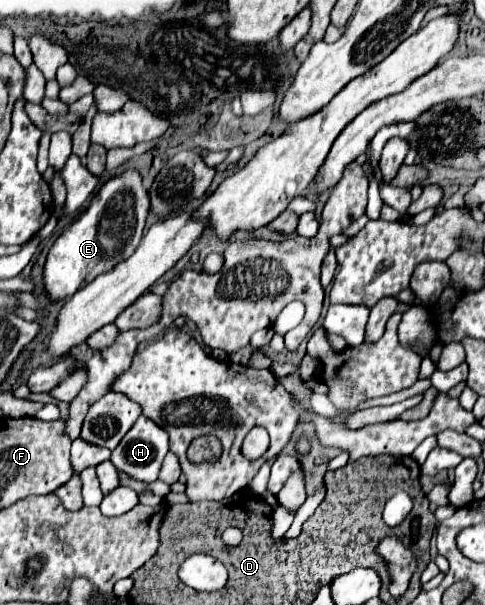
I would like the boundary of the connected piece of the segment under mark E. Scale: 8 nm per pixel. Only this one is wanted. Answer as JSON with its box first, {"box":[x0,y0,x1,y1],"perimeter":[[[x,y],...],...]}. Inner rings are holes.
{"box":[42,169,148,303],"perimeter":[[[130,169],[106,181],[90,201],[88,209],[54,241],[42,273],[46,297],[52,303],[64,301],[98,275],[110,273],[110,269],[130,257],[140,243],[148,209],[148,191],[144,189],[138,171]]]}

